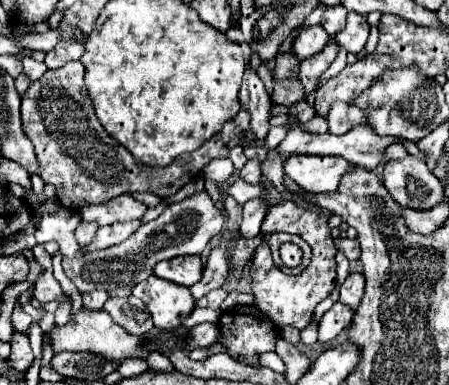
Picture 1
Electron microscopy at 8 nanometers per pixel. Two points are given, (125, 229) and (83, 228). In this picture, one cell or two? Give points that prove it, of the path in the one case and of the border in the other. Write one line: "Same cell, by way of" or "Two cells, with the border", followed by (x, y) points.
Two cells, with the border (82, 246), (90, 245), (101, 227)

